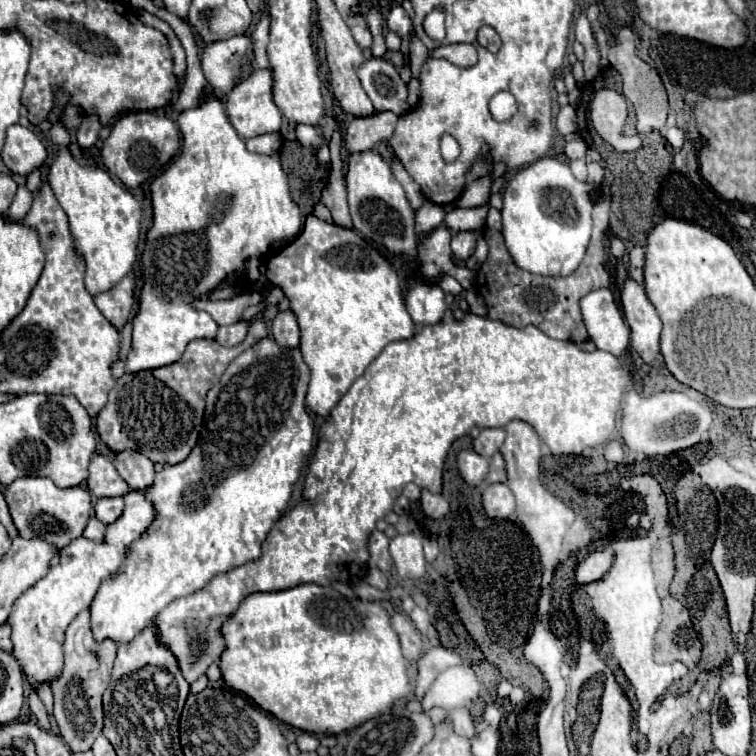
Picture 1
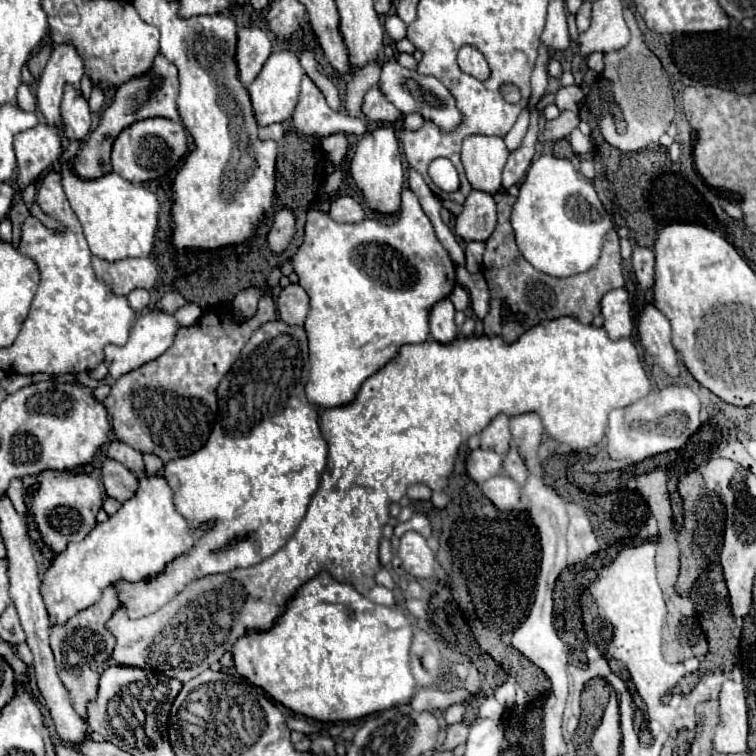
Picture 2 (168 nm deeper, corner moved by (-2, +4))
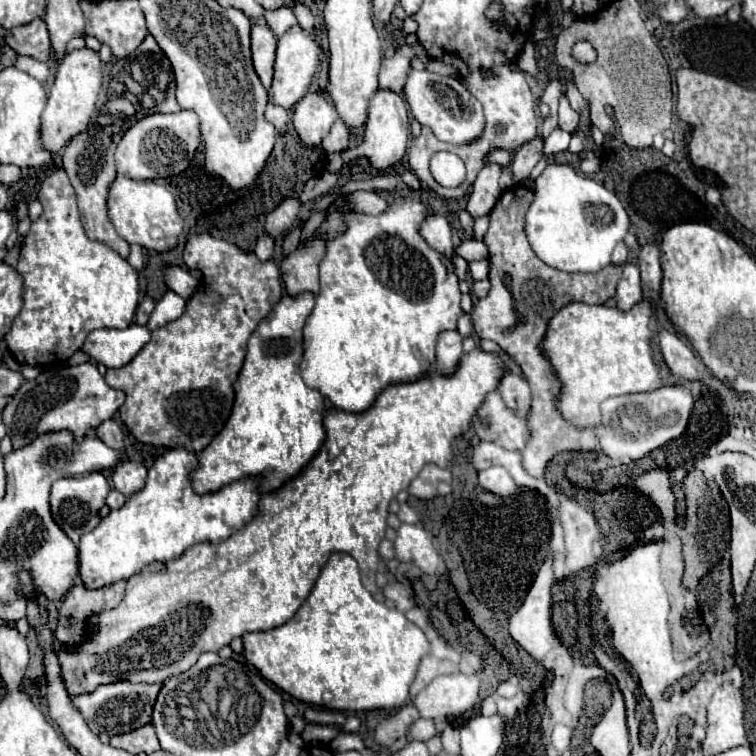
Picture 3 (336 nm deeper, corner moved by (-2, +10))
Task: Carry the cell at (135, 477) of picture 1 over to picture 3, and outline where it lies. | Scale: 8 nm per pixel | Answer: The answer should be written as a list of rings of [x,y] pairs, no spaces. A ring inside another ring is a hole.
[[[108,419],[102,425],[98,425],[96,435],[112,449],[124,449],[124,429],[116,421]]]

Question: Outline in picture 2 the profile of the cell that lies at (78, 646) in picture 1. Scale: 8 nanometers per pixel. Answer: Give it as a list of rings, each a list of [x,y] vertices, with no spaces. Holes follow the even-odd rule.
[[[108,587],[98,603],[94,603],[88,609],[82,609],[80,613],[70,617],[66,623],[54,625],[50,629],[50,647],[56,657],[56,667],[58,667],[60,679],[62,679],[62,683],[66,683],[66,689],[70,691],[70,697],[74,699],[74,707],[78,707],[78,713],[82,717],[86,717],[86,703],[90,699],[94,699],[94,691],[98,689],[100,667],[104,667],[104,663],[108,661],[110,651],[114,649],[114,643],[116,643],[116,639],[106,631],[104,625],[106,625],[106,619],[110,619],[110,615],[116,611],[118,605],[120,605],[120,601],[118,601],[116,589]]]

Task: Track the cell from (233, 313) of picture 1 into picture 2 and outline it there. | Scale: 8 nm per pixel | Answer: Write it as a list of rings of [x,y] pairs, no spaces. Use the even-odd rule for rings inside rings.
[[[166,293],[162,295],[156,305],[154,305],[154,311],[162,311],[162,313],[174,313],[180,305],[188,303],[180,293]]]

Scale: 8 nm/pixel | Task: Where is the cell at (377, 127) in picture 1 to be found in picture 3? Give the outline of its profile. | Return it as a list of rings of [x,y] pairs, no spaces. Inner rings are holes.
[[[402,45],[400,49],[396,49],[396,55],[390,59],[382,61],[380,67],[380,75],[378,75],[378,83],[380,89],[394,89],[394,93],[400,93],[404,89],[406,83],[406,73],[410,69],[410,59],[418,57],[420,61],[426,61],[426,51],[418,45],[418,47],[408,47]]]

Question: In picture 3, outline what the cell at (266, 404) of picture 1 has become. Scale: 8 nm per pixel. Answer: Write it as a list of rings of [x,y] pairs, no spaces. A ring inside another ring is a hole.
[[[312,293],[296,299],[284,295],[252,333],[242,371],[234,383],[236,399],[230,421],[226,421],[222,433],[218,433],[202,453],[196,453],[198,469],[190,473],[190,481],[198,495],[216,493],[246,477],[258,481],[260,493],[270,493],[270,489],[278,489],[282,481],[296,477],[322,447],[326,437],[322,425],[324,397],[306,387],[300,377],[300,361],[304,355],[302,329],[312,309]]]

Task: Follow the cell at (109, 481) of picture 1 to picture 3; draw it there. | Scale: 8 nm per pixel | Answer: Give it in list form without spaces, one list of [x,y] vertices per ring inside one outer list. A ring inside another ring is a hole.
[[[124,459],[112,471],[114,489],[124,493],[126,497],[140,491],[144,487],[144,479],[146,479],[146,467],[140,461]]]

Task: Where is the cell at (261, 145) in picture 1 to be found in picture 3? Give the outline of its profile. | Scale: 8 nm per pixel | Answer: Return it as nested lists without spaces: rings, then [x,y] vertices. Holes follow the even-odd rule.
[[[270,103],[270,105],[266,107],[266,121],[270,121],[270,123],[280,131],[280,129],[284,129],[286,123],[288,123],[288,111]]]

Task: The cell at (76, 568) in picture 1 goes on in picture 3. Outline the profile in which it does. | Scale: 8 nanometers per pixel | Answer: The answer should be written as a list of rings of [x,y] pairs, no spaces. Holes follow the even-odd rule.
[[[186,449],[166,451],[148,469],[146,485],[126,499],[120,509],[111,510],[102,517],[100,525],[80,539],[80,579],[86,589],[100,589],[102,585],[128,579],[154,561],[176,559],[184,549],[196,543],[220,543],[256,515],[260,495],[254,479],[230,483],[218,493],[196,495],[188,479],[188,473],[194,467],[194,453],[188,453]]]

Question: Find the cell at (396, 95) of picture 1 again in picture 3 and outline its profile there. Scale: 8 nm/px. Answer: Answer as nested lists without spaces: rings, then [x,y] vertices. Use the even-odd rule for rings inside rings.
[[[410,69],[406,85],[404,85],[404,97],[412,117],[420,125],[430,127],[440,141],[460,145],[460,143],[470,143],[482,135],[482,129],[484,129],[482,105],[454,77],[444,77],[432,71]]]

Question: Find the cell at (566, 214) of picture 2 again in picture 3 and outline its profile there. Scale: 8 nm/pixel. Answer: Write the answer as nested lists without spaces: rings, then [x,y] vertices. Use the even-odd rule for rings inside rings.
[[[548,163],[534,181],[534,201],[524,217],[524,229],[536,257],[560,271],[596,273],[610,263],[618,241],[628,233],[628,215],[614,193],[594,179],[578,175],[570,165]]]

